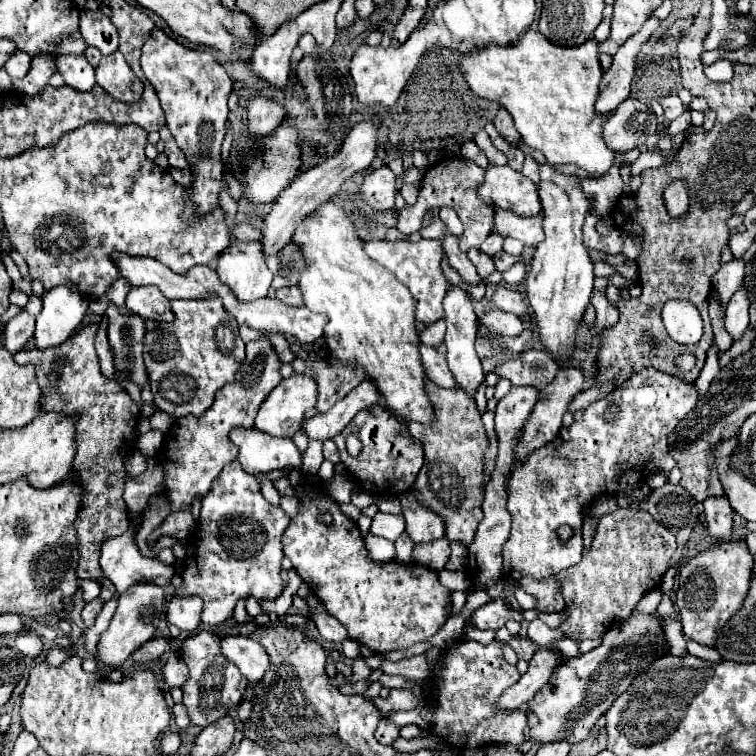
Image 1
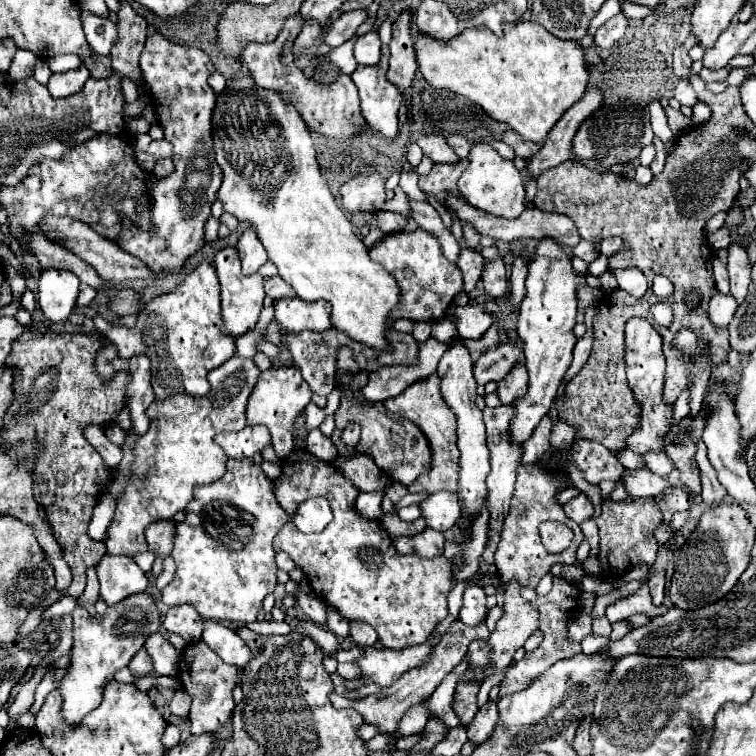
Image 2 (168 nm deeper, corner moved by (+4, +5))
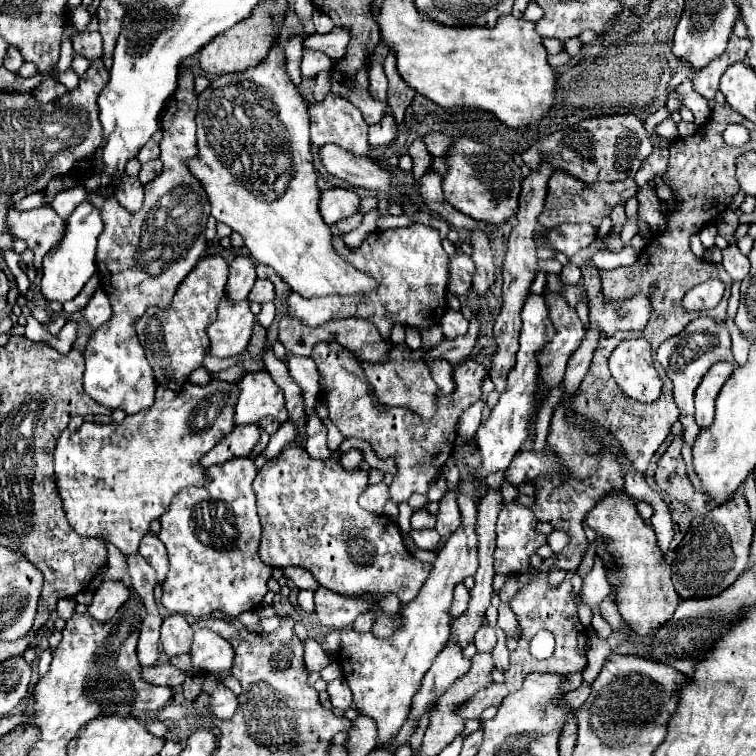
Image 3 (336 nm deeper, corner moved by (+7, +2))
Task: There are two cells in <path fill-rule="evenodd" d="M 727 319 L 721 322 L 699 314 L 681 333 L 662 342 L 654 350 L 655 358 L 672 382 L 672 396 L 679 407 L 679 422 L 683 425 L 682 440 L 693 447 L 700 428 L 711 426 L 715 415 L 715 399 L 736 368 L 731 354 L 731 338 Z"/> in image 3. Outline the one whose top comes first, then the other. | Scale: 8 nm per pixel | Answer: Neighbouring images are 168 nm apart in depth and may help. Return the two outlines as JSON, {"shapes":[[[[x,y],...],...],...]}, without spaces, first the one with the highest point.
{"shapes":[[[[699,314],[698,318],[692,320],[681,333],[665,340],[659,345],[658,349],[654,350],[656,360],[661,364],[673,384],[672,396],[676,406],[679,407],[679,422],[684,429],[681,438],[690,447],[693,447],[700,432],[700,427],[694,419],[695,389],[702,382],[704,374],[711,366],[720,361],[734,361],[733,354],[731,354],[732,341],[729,336],[729,328],[727,328],[725,322],[727,322],[727,319],[718,322],[714,318]]],[[[720,361],[704,374],[702,382],[695,389],[694,419],[700,428],[711,426],[715,415],[715,399],[736,368],[732,361]]]]}

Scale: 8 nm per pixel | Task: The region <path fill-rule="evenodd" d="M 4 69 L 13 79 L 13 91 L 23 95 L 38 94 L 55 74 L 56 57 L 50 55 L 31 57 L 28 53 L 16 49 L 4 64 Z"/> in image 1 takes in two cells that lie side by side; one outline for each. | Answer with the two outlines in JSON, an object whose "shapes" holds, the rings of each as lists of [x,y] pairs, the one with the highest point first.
{"shapes":[[[[16,49],[4,64],[4,69],[13,80],[22,79],[30,70],[30,61],[32,57],[28,53]]],[[[41,55],[32,57],[30,61],[30,70],[22,79],[13,80],[13,91],[23,93],[23,95],[38,94],[52,75],[55,74],[56,57],[50,55]]]]}

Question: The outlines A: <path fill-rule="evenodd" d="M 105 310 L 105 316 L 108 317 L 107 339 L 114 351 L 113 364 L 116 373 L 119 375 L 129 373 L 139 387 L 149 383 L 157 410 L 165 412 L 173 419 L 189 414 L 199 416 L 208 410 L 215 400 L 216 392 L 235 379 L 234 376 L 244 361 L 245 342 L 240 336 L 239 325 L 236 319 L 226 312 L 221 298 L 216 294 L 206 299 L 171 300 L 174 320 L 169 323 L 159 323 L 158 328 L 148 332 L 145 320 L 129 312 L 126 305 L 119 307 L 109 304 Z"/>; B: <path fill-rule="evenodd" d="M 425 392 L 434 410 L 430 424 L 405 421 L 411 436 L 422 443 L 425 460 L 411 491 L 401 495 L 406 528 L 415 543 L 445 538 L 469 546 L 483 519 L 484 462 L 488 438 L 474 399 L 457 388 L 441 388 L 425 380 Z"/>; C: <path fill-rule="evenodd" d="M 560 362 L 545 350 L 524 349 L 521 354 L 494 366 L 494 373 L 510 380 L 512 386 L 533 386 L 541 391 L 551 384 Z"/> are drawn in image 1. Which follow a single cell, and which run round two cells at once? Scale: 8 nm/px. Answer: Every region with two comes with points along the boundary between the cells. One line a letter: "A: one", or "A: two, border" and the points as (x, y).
A: two, border (147, 332), (142, 340), (142, 358), (149, 382)
B: two, border (411, 490), (421, 502), (431, 507), (441, 517), (445, 525), (445, 536)
C: one

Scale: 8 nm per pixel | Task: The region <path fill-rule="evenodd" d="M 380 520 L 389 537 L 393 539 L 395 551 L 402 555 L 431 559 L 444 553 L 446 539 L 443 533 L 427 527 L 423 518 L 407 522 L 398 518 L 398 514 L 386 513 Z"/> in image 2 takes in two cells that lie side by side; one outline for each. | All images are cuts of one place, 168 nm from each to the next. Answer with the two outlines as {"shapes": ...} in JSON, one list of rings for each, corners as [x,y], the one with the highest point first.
{"shapes":[[[[386,513],[383,514],[380,520],[387,534],[392,539],[397,539],[401,536],[416,536],[417,533],[421,533],[427,527],[423,518],[418,518],[417,521],[407,522],[398,518],[398,514],[392,515],[391,513]]],[[[426,527],[416,536],[393,539],[395,551],[399,551],[402,555],[417,555],[425,559],[442,555],[445,542],[443,533],[430,527]]]]}

